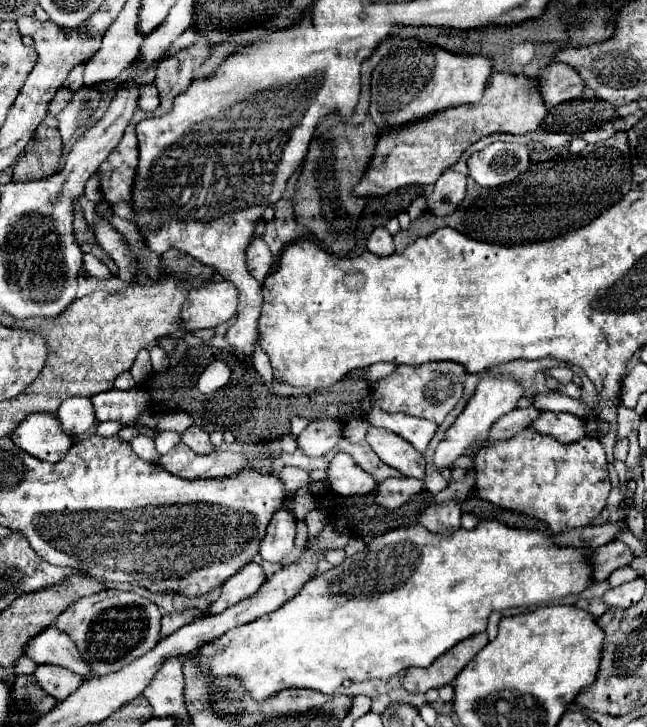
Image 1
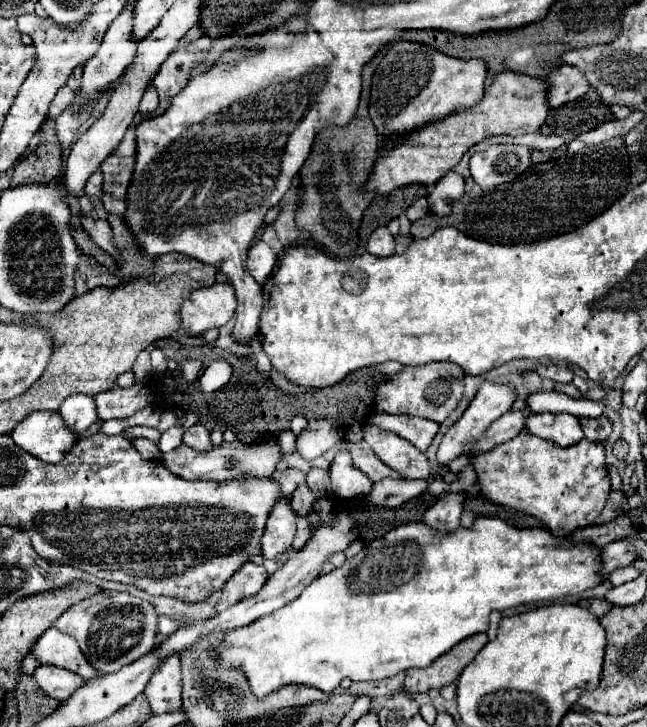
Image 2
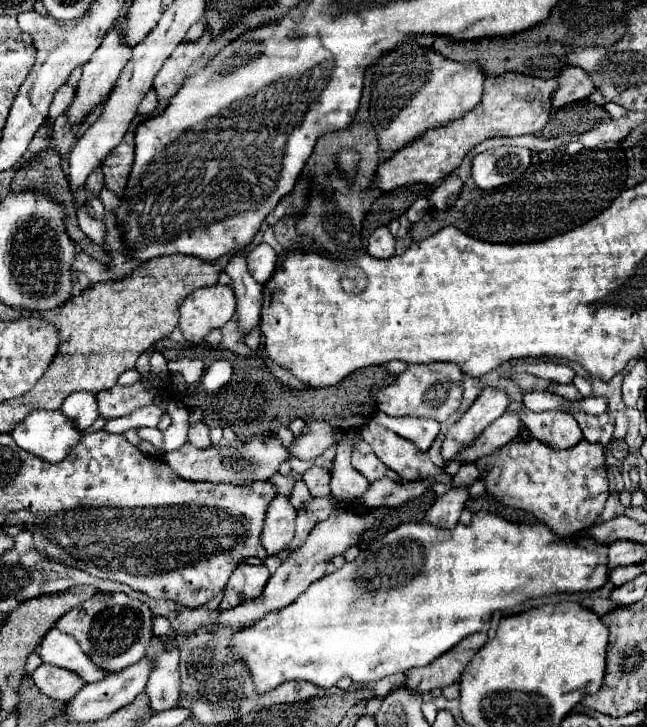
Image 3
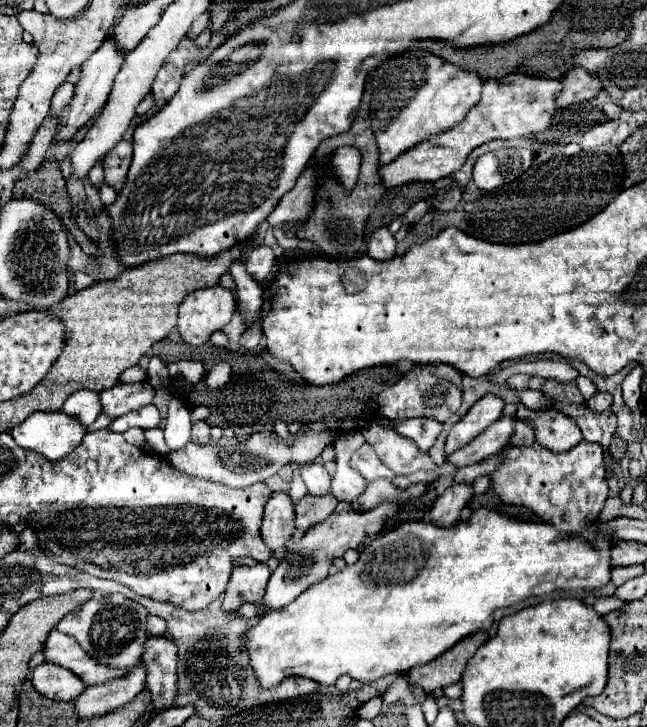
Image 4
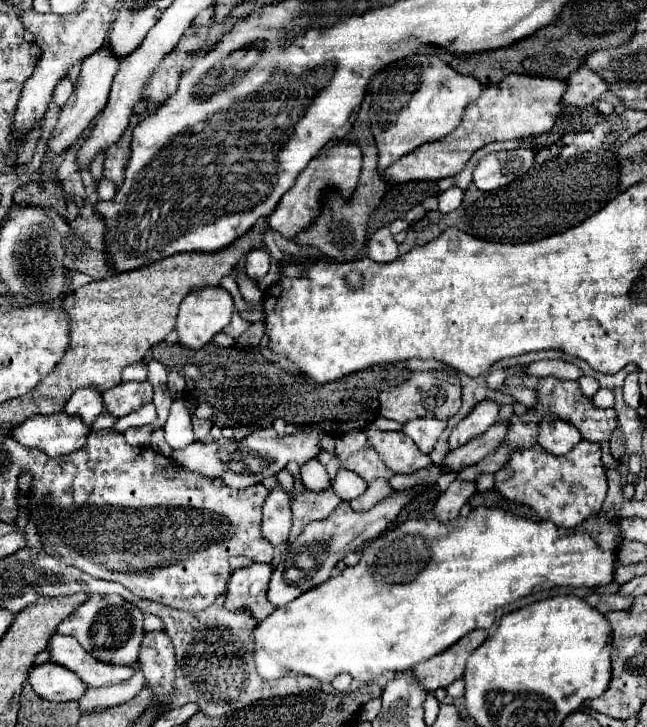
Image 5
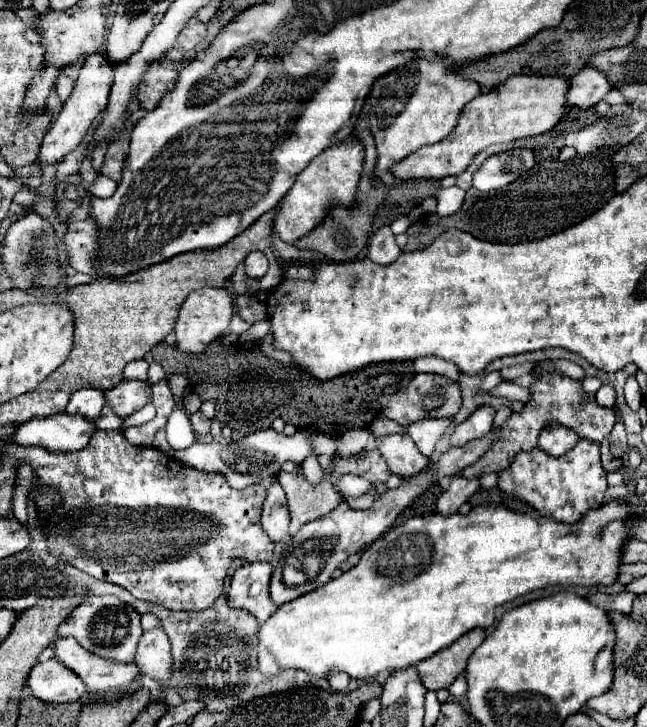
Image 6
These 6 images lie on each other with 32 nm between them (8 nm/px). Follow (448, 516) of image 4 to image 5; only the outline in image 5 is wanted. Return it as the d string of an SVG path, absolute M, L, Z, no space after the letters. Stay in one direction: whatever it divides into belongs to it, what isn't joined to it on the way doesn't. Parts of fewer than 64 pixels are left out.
M454 480L448 490L438 498L436 506L434 506L434 518L438 518L440 522L450 522L460 514L460 508L472 498L472 494L476 492L474 482L460 482Z

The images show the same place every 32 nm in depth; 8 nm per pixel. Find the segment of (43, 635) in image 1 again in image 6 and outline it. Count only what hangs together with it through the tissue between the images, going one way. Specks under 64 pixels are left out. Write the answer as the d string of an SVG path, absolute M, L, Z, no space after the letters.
M56 638L54 658L74 670L88 690L108 690L112 686L122 686L140 672L134 662L104 662L102 658L88 654L88 650L78 646L74 638Z

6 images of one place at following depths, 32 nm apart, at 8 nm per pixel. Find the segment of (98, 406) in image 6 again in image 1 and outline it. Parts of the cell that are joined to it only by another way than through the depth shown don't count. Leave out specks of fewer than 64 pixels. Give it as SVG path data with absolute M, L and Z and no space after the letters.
M68 398L60 404L56 412L60 428L72 440L80 440L94 424L96 416L92 414L92 402L88 398Z

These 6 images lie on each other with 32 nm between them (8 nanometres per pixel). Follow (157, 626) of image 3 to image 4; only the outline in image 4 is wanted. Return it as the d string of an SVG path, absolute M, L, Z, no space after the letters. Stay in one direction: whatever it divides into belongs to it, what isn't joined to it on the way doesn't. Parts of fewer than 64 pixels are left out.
M148 616L148 632L150 634L166 634L166 630L168 630L168 624L162 620L162 618L158 618L158 616Z

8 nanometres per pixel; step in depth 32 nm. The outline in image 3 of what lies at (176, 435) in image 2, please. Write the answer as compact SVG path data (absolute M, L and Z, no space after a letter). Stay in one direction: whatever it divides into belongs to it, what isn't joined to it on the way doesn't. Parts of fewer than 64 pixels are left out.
M172 400L168 404L168 414L172 416L172 424L170 428L164 432L164 450L176 450L180 446L186 444L186 434L188 434L188 410L184 406L176 406L178 402Z

